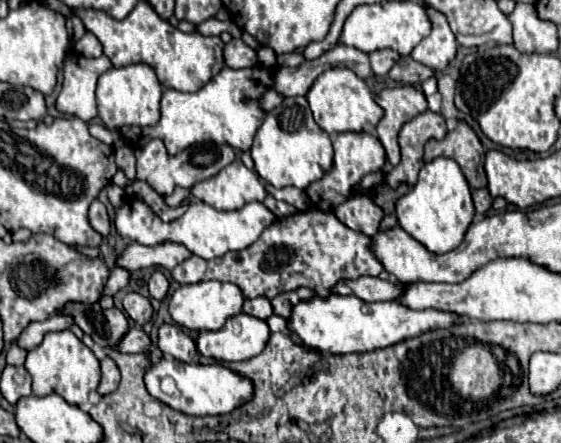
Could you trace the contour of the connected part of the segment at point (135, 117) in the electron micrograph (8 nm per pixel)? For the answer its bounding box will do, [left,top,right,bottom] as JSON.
[96,64,162,130]

